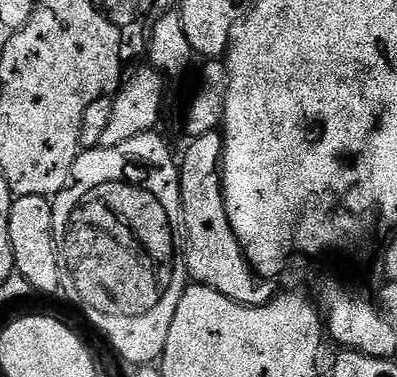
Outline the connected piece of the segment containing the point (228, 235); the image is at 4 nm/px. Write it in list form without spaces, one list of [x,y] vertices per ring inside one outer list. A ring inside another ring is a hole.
[[[205,130],[189,144],[185,157],[180,157],[179,171],[181,174],[181,215],[179,224],[185,227],[185,240],[183,236],[183,264],[188,279],[193,284],[201,284],[204,288],[215,290],[236,304],[246,304],[249,308],[258,308],[268,304],[275,295],[272,279],[260,276],[249,264],[245,252],[241,248],[239,238],[235,238],[235,230],[231,230],[231,222],[227,218],[225,209],[225,189],[223,187],[223,136],[220,131]]]

